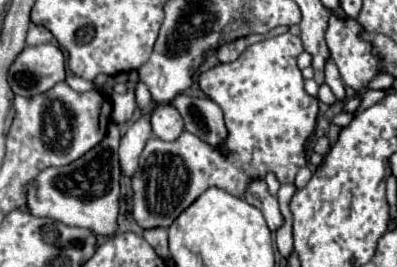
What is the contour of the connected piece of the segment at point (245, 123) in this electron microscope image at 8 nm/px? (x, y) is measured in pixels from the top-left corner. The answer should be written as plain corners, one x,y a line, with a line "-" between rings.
290,32
266,38
262,42
252,44
246,52
240,54
238,60
230,64
218,64
208,72
200,74
200,88
206,92
210,100
214,100
226,118
228,140
226,150
228,156
222,156
218,150
206,150
206,142
196,136
186,136
186,132
176,142
164,142
160,138
148,140
142,156
140,168
132,178
132,216
136,224
144,230
150,228
168,228
202,192
216,186
226,190
232,196
242,198
252,178
264,178
266,172
274,172
280,184
292,184
296,172
306,166
306,138
314,132
318,104
316,98
308,96
304,90
304,76
296,64
298,56
304,52
302,40

